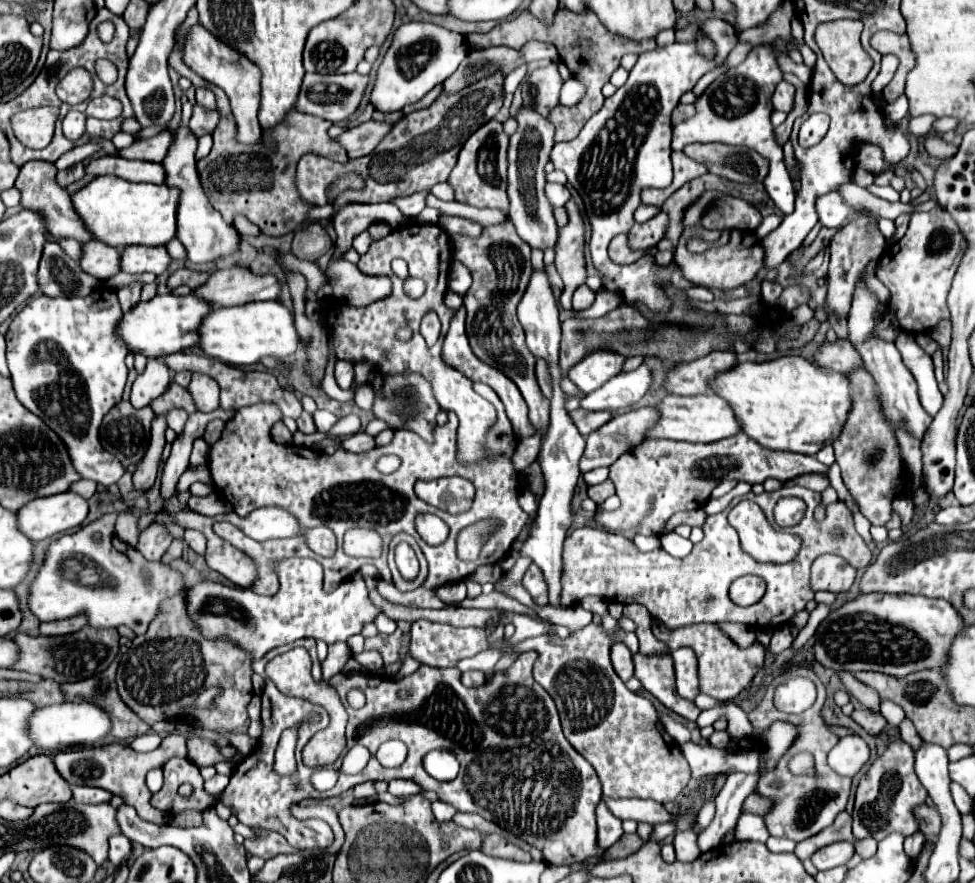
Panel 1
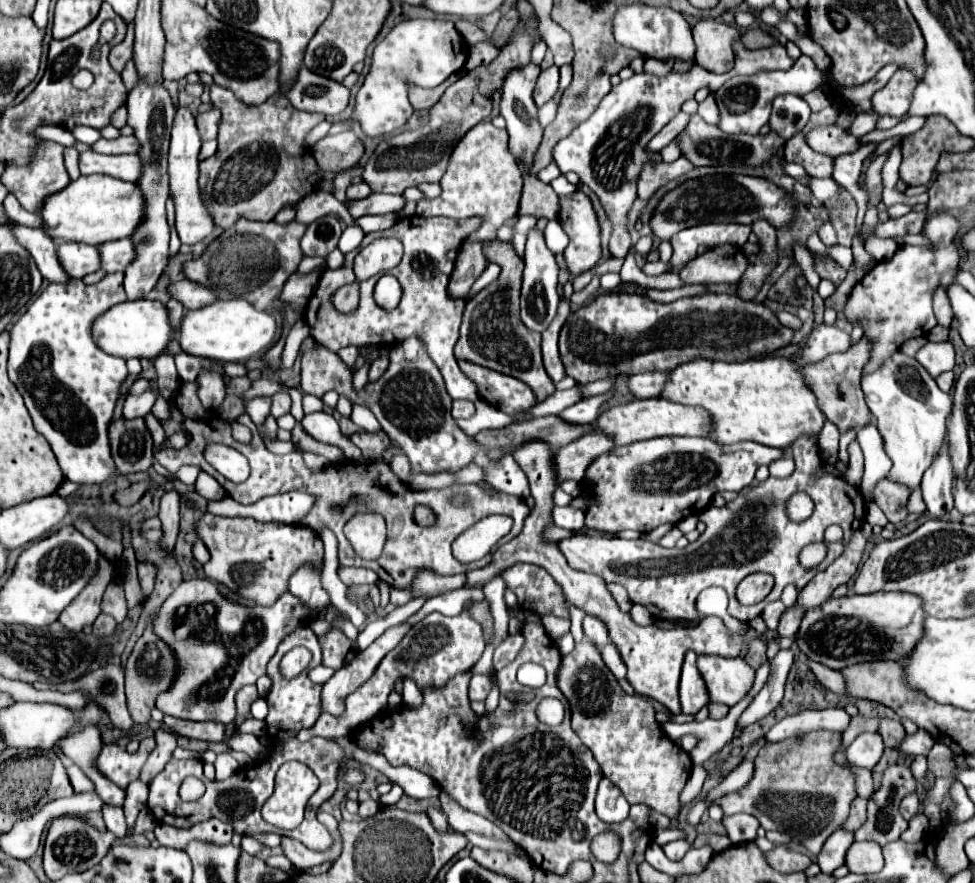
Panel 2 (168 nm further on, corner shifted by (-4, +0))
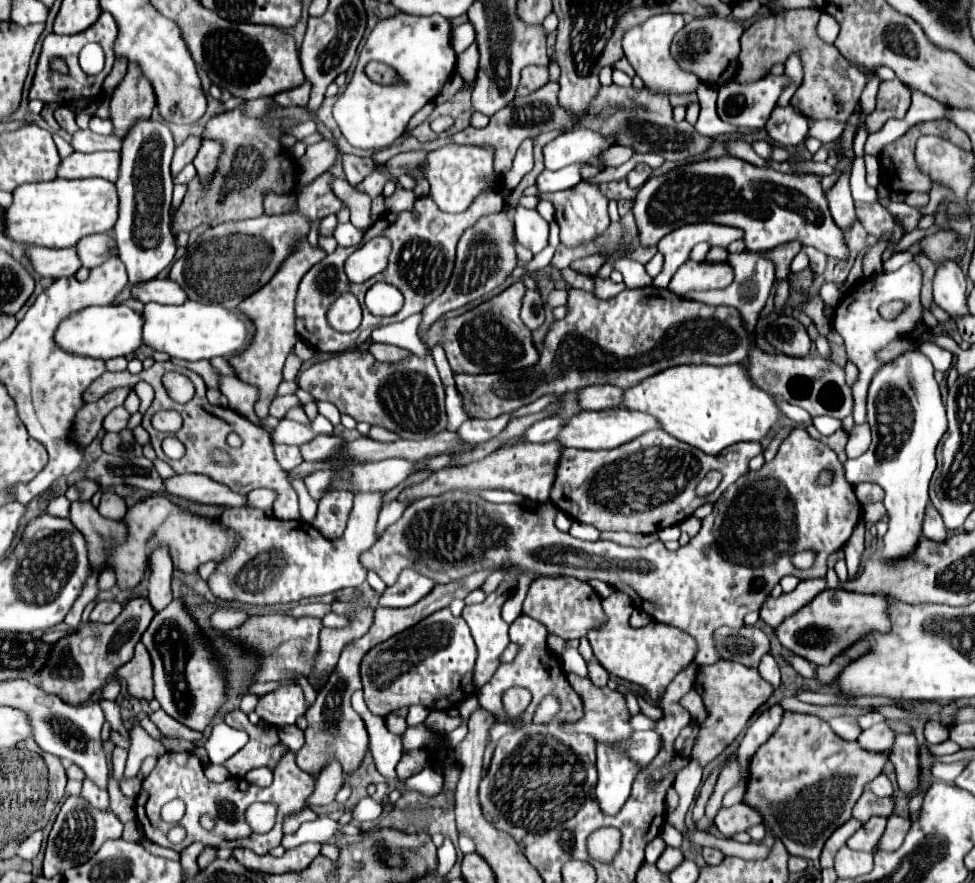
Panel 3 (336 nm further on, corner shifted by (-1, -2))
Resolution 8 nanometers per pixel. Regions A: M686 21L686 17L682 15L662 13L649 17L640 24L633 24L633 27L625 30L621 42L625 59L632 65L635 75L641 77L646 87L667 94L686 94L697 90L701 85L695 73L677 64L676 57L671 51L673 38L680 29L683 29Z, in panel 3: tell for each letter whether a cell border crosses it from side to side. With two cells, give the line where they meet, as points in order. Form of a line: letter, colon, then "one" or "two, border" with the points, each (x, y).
A: one

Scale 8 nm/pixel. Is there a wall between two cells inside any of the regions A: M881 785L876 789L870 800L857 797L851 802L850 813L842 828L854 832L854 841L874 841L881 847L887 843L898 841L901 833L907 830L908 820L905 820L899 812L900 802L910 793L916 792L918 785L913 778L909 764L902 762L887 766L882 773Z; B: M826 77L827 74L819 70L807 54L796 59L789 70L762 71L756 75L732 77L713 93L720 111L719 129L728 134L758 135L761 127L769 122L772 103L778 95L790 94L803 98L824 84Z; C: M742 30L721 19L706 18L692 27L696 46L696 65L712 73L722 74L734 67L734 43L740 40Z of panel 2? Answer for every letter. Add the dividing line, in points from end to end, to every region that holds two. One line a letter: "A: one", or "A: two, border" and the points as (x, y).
A: two, border (868, 800), (866, 819), (854, 832)
B: one
C: one

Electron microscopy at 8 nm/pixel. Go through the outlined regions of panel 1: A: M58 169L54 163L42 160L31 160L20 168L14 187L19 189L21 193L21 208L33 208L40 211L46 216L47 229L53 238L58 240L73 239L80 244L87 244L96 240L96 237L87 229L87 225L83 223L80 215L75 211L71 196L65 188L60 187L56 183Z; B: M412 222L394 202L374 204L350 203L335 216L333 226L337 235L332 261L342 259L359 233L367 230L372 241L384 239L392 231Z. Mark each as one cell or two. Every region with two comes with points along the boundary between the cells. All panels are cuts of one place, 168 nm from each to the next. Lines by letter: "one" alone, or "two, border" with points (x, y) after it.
A: one
B: two, border (367, 229), (373, 222), (383, 221), (391, 230)

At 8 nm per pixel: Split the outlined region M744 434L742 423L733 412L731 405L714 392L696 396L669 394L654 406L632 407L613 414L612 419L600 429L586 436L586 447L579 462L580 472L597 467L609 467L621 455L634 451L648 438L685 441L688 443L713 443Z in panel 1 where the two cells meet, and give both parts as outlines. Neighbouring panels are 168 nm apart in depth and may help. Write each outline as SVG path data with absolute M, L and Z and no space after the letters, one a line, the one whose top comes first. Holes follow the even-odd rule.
M714 392L696 396L669 394L656 405L660 419L656 427L646 432L646 438L668 439L688 443L713 443L744 434L742 423L733 412L731 405Z
M654 406L632 407L613 414L608 423L586 436L586 447L579 462L580 472L588 472L597 467L608 468L610 465L614 465L621 455L634 451L636 447L641 445L641 442L646 442L646 432L652 427L656 427L659 419L660 413Z

